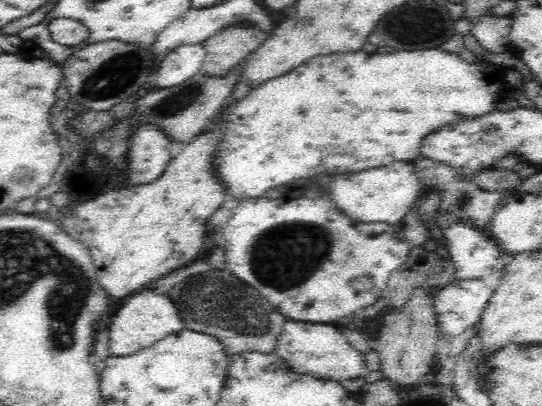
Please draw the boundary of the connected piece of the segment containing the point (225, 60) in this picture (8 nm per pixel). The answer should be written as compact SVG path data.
M234 22L230 26L224 26L222 30L218 30L216 34L210 35L204 42L201 42L205 50L205 59L201 71L206 74L226 74L228 70L242 65L245 58L252 52L256 51L258 46L262 44L270 33L264 32L254 22Z

